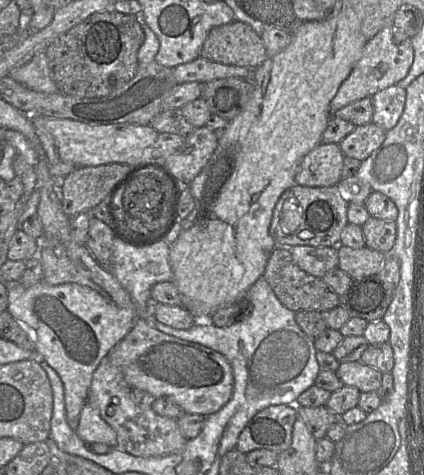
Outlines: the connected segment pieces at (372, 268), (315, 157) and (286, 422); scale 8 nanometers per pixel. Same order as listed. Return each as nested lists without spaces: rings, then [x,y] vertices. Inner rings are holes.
[[[337,246],[338,268],[345,272],[352,280],[368,276],[376,276],[385,261],[383,252],[368,247],[352,249]]]
[[[318,144],[300,163],[295,184],[303,187],[337,186],[342,180],[344,158],[339,144]]]
[[[272,405],[264,408],[247,423],[235,448],[245,454],[256,449],[283,452],[291,444],[296,419],[296,405]]]

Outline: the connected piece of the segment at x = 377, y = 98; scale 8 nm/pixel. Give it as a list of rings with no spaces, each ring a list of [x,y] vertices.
[[[397,85],[383,89],[371,97],[373,104],[372,123],[385,131],[392,129],[399,121],[405,105],[406,91]]]

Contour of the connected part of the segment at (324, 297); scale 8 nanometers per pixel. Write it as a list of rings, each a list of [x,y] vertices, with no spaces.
[[[276,247],[267,262],[263,277],[286,308],[297,311],[329,311],[339,306],[339,296],[321,278],[302,270],[294,261],[288,248]]]

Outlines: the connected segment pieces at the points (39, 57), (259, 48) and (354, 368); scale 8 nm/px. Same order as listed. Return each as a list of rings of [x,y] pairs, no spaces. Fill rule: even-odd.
[[[46,52],[38,53],[26,64],[12,70],[8,76],[35,92],[59,92],[48,67]]]
[[[235,20],[208,33],[200,57],[224,65],[256,69],[268,56],[262,38],[248,24]]]
[[[359,360],[340,363],[335,373],[344,385],[356,387],[360,392],[376,392],[381,386],[382,372]]]

